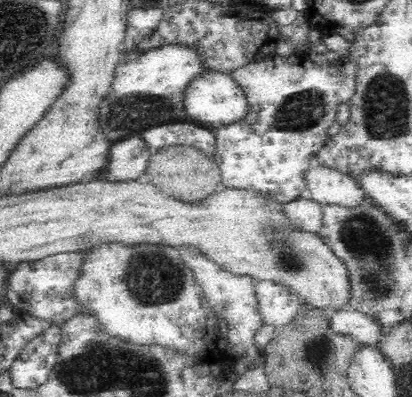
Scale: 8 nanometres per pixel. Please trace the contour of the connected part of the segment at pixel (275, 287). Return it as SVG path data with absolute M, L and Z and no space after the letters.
M257 279L253 290L263 325L279 327L289 324L301 311L302 301L285 285Z

